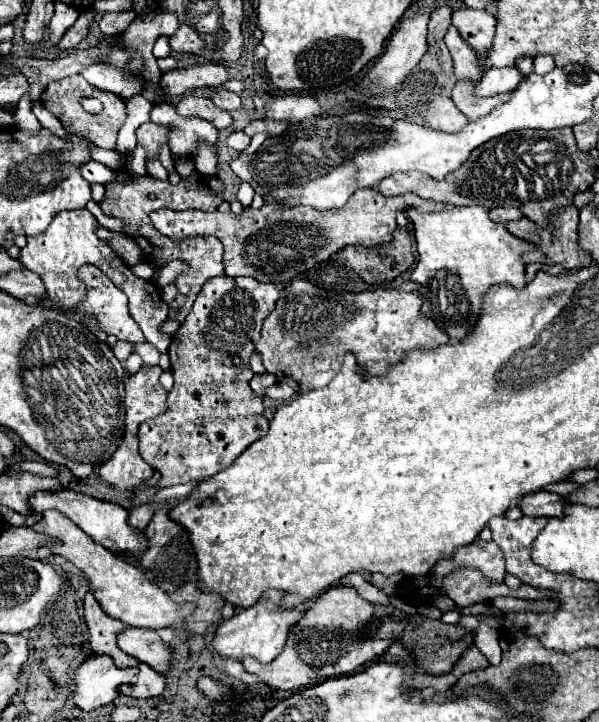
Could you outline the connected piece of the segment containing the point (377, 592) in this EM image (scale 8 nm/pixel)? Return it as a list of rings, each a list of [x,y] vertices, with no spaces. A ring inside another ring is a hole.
[[[357,572],[356,576],[352,576],[352,574],[347,575],[343,579],[343,584],[344,583],[345,585],[346,584],[351,584],[352,586],[356,585],[356,587],[358,587],[357,590],[359,591],[359,594],[364,599],[367,599],[367,601],[374,605],[388,606],[390,604],[387,595],[383,591],[370,584],[368,581],[365,581],[363,576]],[[353,578],[355,578],[355,580],[353,580]]]

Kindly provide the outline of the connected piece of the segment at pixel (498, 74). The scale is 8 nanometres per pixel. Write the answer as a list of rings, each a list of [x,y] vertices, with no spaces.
[[[505,67],[505,69],[489,69],[481,81],[477,83],[473,95],[481,95],[481,97],[489,97],[489,95],[497,95],[497,93],[509,93],[511,89],[515,89],[521,79],[525,75],[519,73],[517,67]]]

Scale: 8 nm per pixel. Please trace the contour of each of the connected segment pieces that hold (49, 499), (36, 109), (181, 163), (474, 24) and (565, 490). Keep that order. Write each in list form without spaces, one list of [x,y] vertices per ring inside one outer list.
[[[63,489],[59,493],[47,493],[47,491],[37,491],[31,499],[29,499],[31,507],[35,513],[43,513],[47,509],[55,509],[61,511],[65,517],[69,517],[79,529],[83,529],[87,535],[91,535],[91,539],[95,543],[101,543],[103,547],[107,547],[109,551],[117,553],[117,555],[141,555],[147,549],[147,539],[143,537],[143,533],[139,529],[133,529],[127,523],[127,513],[121,505],[115,503],[107,503],[107,501],[99,501],[93,497],[87,497],[83,493],[75,493],[69,489]]]
[[[35,104],[32,111],[43,127],[48,128],[54,135],[67,139],[67,132],[63,130],[61,122],[48,109],[41,104]]]
[[[189,157],[179,159],[179,161],[177,161],[177,165],[175,165],[175,171],[181,175],[181,179],[189,179],[193,173],[197,173],[195,163],[193,163]]]
[[[461,7],[453,11],[453,25],[461,33],[461,37],[477,51],[477,55],[485,57],[495,35],[495,17],[485,9],[475,11],[469,7]]]
[[[565,480],[562,482],[554,483],[544,487],[543,489],[546,491],[551,491],[555,493],[559,493],[560,495],[566,496],[572,492],[575,492],[579,489],[580,485],[576,482]]]

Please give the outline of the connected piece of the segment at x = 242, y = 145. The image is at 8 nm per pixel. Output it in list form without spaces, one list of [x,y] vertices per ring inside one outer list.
[[[233,131],[233,133],[227,137],[227,145],[233,147],[235,151],[243,151],[243,149],[247,149],[249,141],[251,141],[251,139],[249,139],[243,131]]]

